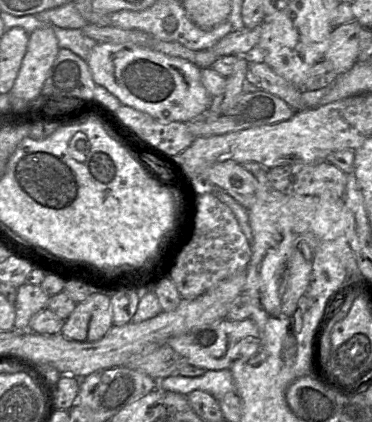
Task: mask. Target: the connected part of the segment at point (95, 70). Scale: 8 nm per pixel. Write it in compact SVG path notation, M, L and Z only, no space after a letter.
M98 43L90 51L86 63L96 85L106 88L122 105L146 113L162 123L187 123L206 112L212 101L212 97L201 83L201 69L181 58L170 57L131 43Z

